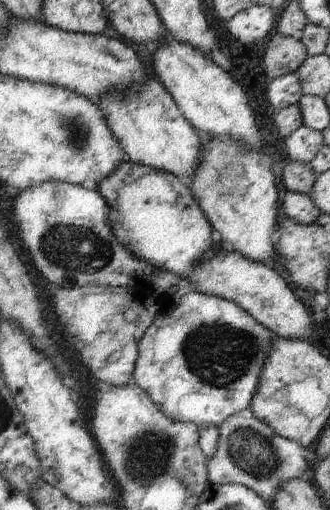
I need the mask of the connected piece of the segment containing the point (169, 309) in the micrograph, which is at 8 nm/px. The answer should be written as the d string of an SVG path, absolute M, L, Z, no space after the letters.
M186 283L155 310L154 321L137 345L132 381L174 421L190 422L197 427L219 427L233 413L247 413L257 390L260 370L272 349L273 333L234 302L198 293Z

